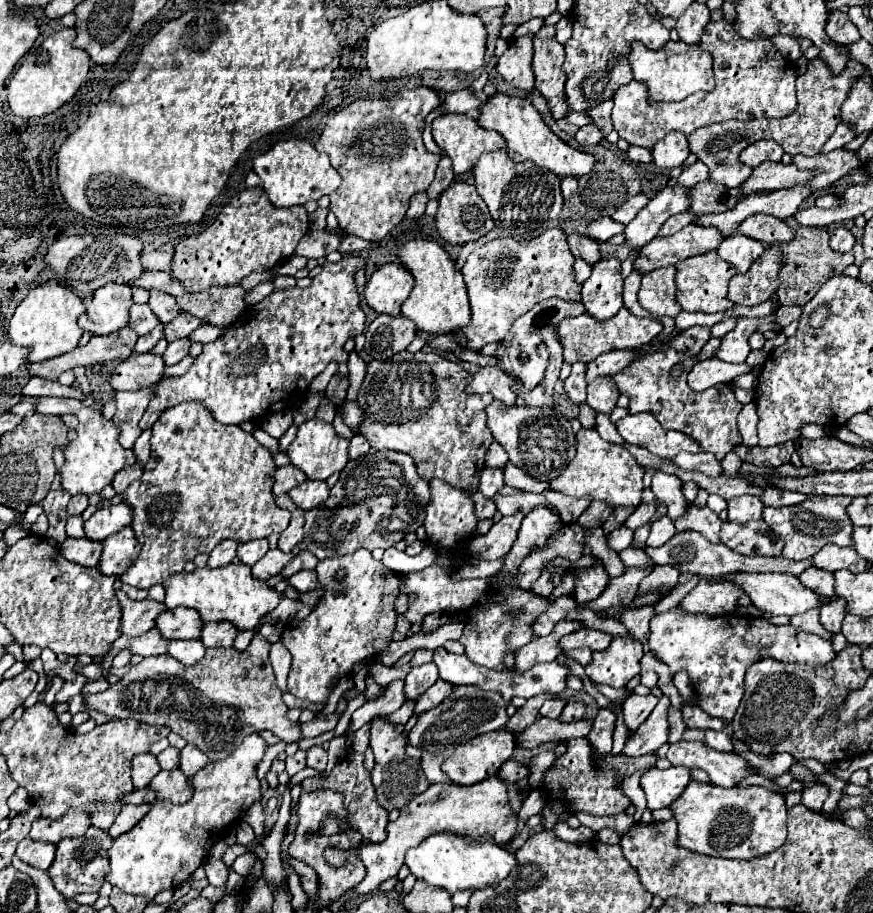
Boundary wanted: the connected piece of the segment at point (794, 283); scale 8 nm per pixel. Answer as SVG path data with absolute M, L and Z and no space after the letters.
M799 227L797 239L779 245L785 253L785 265L781 269L781 285L777 289L777 299L781 305L805 305L813 299L817 289L829 277L841 275L847 265L853 263L853 253L833 253L829 247L829 233L825 227Z

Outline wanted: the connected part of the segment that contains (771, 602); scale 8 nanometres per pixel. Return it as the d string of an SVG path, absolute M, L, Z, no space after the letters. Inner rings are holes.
M727 573L727 575L721 575L721 577L713 579L713 581L721 581L721 579L731 581L739 589L743 589L743 593L751 597L751 603L757 609L767 611L771 615L793 617L793 615L809 611L813 607L821 607L819 597L811 589L805 589L801 585L801 581L795 575L789 575L789 573Z

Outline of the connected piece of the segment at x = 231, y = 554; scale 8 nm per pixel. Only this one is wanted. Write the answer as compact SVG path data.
M221 541L209 555L209 561L207 561L207 567L211 569L217 569L217 567L223 567L223 565L229 565L233 559L235 559L235 551L237 551L237 541Z

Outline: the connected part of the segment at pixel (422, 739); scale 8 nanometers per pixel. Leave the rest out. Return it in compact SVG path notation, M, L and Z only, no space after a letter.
M459 685L453 687L453 693L449 697L445 697L445 701L441 701L441 705L437 705L435 709L423 713L415 727L409 731L409 745L417 747L423 757L421 757L421 767L425 777L431 783L449 783L447 775L441 771L441 761L445 759L445 751L455 749L457 745L483 735L487 731L497 731L507 723L507 703L503 701L503 697L497 691L483 691L477 689L477 685Z

